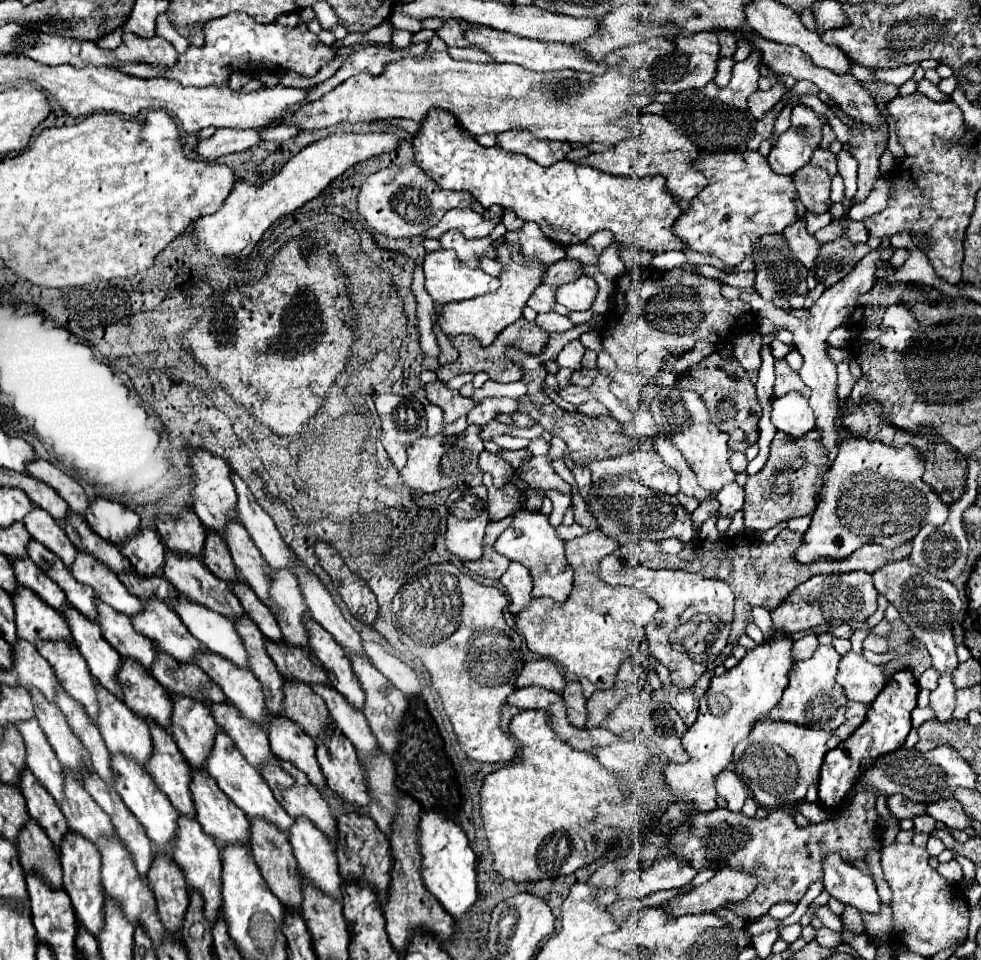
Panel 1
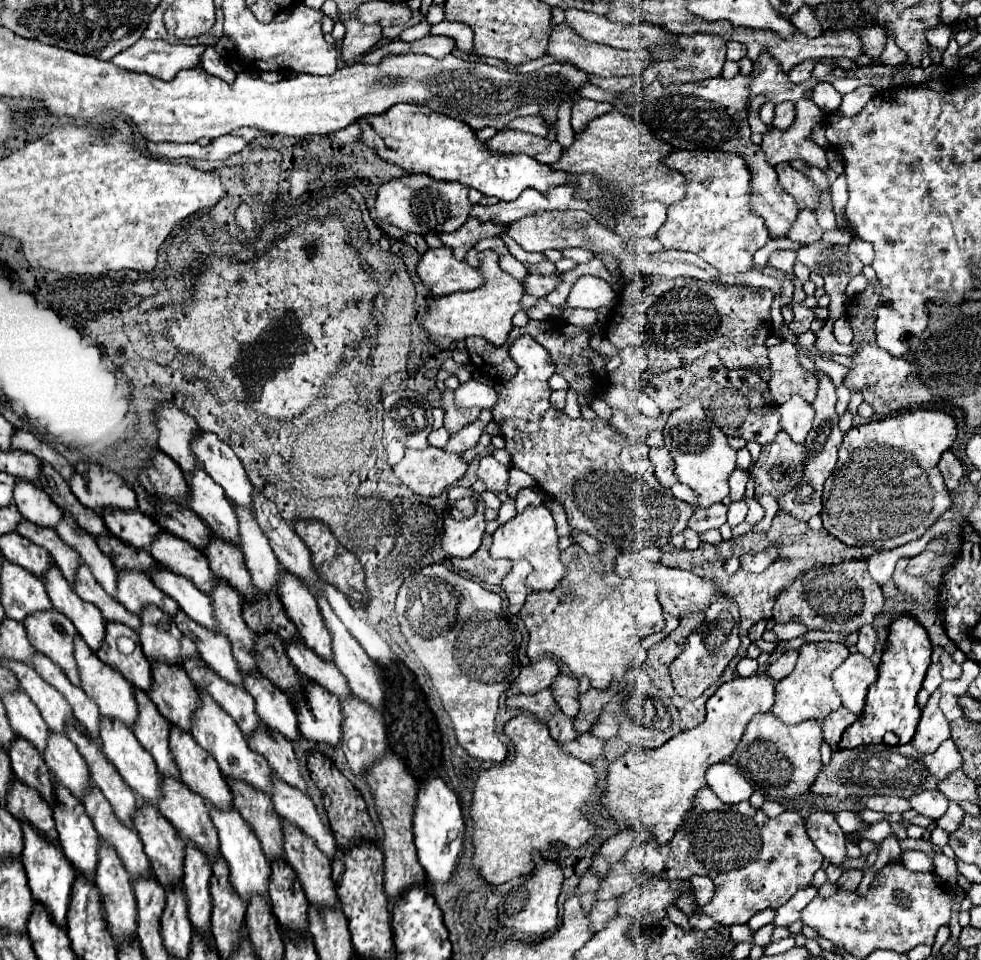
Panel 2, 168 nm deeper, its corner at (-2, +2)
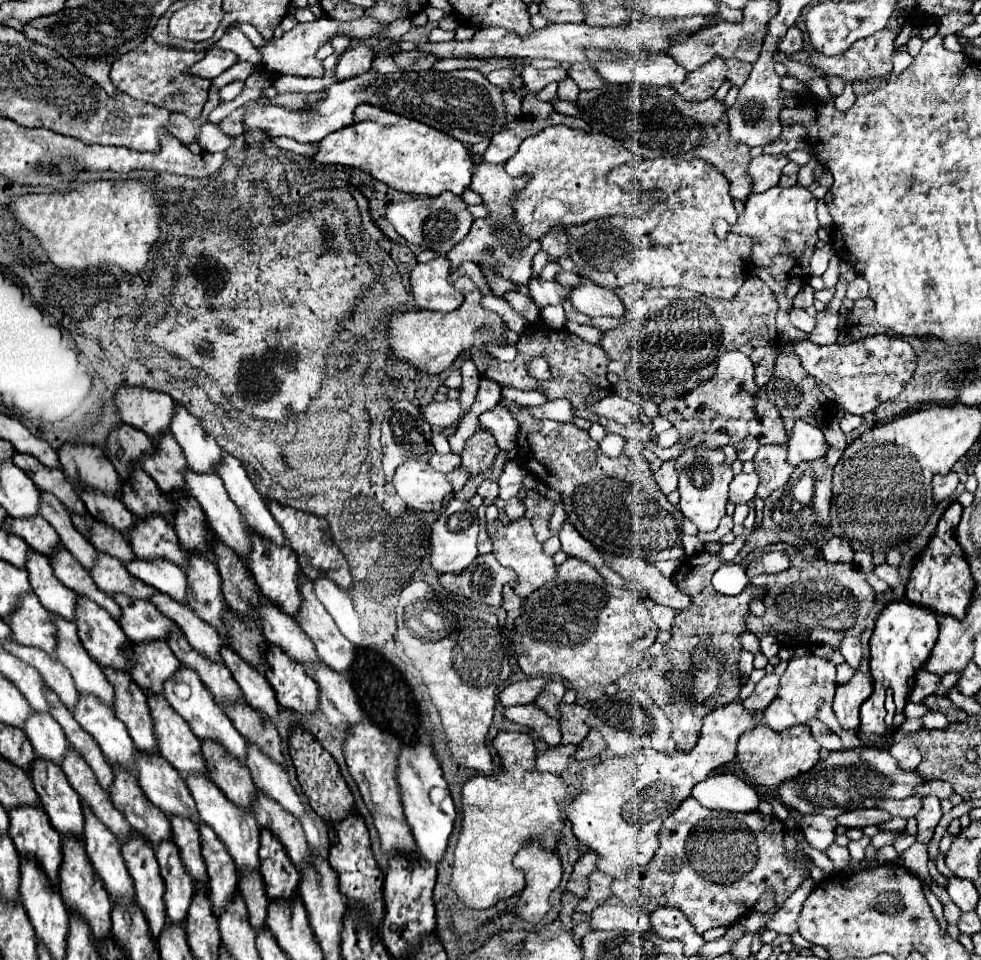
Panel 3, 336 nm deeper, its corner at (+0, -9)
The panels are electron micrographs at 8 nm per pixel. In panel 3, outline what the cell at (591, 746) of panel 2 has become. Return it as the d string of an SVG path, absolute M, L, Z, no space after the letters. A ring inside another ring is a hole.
M557 745L557 747L549 747L547 751L539 753L535 769L541 773L555 773L559 775L571 761L571 755L577 747L575 745Z

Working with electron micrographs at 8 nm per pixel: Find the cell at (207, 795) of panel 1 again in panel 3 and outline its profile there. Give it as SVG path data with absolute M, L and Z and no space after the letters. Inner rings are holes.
M149 695L147 697L151 719L153 719L153 733L157 739L159 753L181 773L205 773L205 763L201 759L201 743L189 729L189 723L173 711L163 695Z

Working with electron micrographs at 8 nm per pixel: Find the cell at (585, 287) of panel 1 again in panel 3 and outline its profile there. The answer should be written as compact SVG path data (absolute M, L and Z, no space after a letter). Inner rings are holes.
M583 285L571 293L573 307L587 317L623 317L625 309L619 297L599 285Z

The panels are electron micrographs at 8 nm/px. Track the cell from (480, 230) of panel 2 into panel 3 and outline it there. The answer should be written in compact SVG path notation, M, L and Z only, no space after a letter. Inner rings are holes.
M479 163L475 173L473 173L473 181L471 181L471 189L475 193L479 193L483 197L483 205L489 207L489 215L485 219L475 219L471 225L469 235L457 243L457 247L453 247L453 251L449 251L447 259L451 261L451 269L455 271L461 263L465 261L473 261L477 265L489 265L489 267L497 267L499 269L499 277L509 279L511 283L515 283L519 289L527 287L533 275L533 257L535 253L541 249L537 239L531 239L527 235L521 233L521 227L515 223L513 217L513 205L511 205L511 193L517 187L525 185L525 177L511 177L505 173L503 163L501 165L493 165L493 163Z

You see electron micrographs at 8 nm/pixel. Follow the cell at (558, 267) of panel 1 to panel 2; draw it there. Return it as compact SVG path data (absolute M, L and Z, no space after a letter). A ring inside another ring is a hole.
M527 274L523 284L525 284L527 294L533 294L537 298L545 298L549 292L553 292L561 284L561 274L549 274L549 276Z

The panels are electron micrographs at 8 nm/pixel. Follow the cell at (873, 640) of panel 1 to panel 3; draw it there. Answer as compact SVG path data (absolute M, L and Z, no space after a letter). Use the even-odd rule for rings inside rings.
M847 637L847 639L843 639L839 651L841 651L841 655L845 657L845 661L853 669L859 667L859 661L861 661L861 641L859 641L859 637Z

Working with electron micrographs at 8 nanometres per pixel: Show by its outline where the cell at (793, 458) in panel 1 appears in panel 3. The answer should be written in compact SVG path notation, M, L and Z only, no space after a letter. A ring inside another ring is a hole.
M763 445L755 453L755 471L761 479L757 495L759 497L769 497L775 489L783 487L791 473L793 465L787 463L787 449L783 445Z

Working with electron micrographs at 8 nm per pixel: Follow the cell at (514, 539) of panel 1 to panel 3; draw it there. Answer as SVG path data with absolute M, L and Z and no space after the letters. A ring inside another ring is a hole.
M521 517L521 519L511 521L511 523L501 523L497 519L497 527L495 527L495 533L491 535L491 541L493 541L493 555L495 555L495 559L503 567L509 567L509 569L513 569L517 573L517 587L515 587L515 591L517 591L519 597L527 597L537 587L541 587L543 583L551 581L557 575L557 567L553 563L553 557L543 553L543 545L537 541L529 519Z

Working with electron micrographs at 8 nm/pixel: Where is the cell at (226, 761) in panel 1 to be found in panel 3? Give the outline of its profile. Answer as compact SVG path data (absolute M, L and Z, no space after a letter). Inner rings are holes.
M181 665L181 667L177 669L177 675L173 675L171 679L167 679L167 681L163 683L163 693L165 693L165 699L167 699L167 701L173 705L173 709L191 725L191 731L193 731L201 741L203 741L203 739L219 741L233 757L237 757L239 761L245 759L245 751L247 751L247 741L245 741L245 737L233 727L231 719L223 713L223 709L217 707L213 695L209 695L209 689L205 689L205 685L201 683L197 671L193 671L191 667ZM175 679L181 679L181 681L189 683L189 687L191 687L191 697L189 697L189 699L179 699L179 697L173 693L173 683L175 683Z

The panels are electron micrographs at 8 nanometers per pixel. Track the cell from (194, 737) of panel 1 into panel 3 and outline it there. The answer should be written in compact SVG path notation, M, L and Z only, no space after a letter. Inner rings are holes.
M165 641L129 643L131 677L145 693L163 693L163 681L173 677L181 663ZM139 645L139 647L137 647Z

